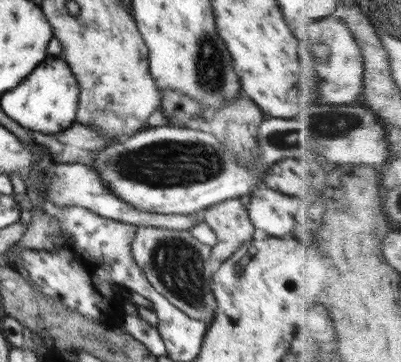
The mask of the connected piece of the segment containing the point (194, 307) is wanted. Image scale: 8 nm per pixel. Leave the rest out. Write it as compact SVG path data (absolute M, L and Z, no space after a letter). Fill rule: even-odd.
M139 226L132 244L132 254L149 283L175 307L189 317L211 323L216 299L212 289L215 269L210 265L212 247L193 237L189 230L170 230L161 226Z

